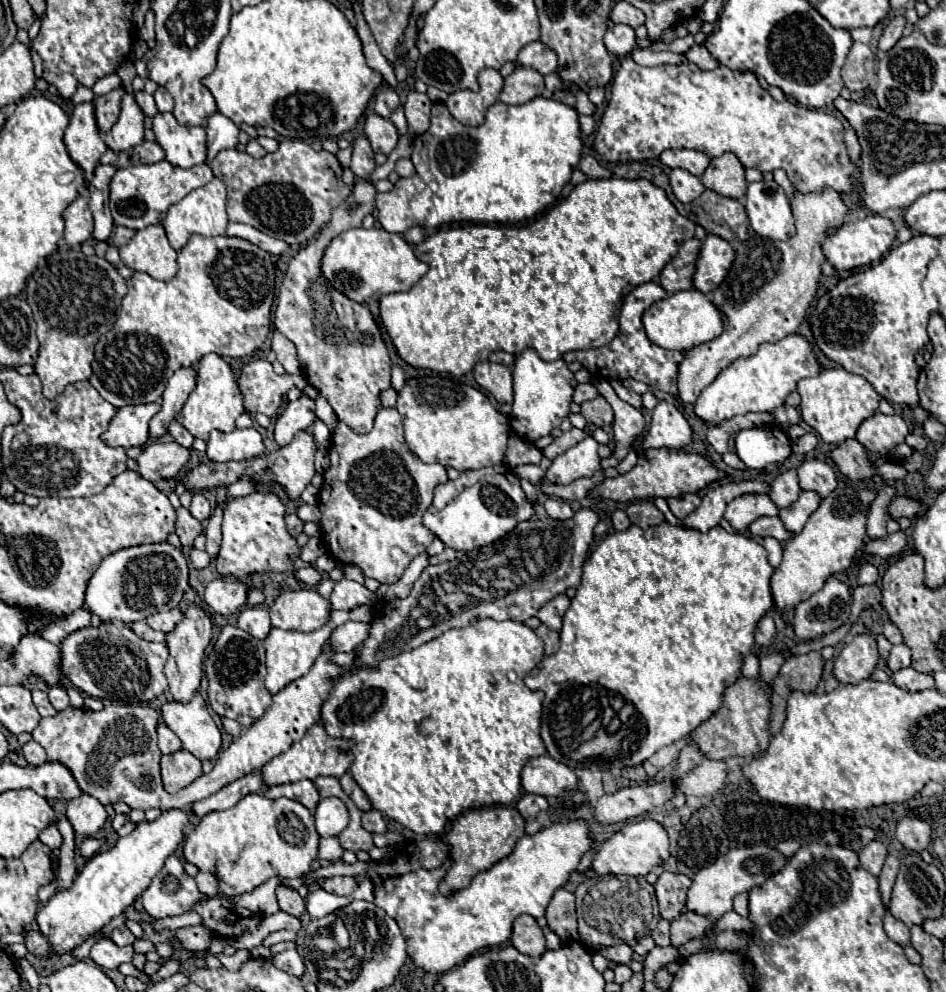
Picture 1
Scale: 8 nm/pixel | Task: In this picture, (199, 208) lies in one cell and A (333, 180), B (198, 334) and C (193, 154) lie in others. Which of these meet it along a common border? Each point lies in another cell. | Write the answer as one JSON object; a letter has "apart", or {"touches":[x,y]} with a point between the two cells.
{"A":{"touches":[226,196]},"B":{"touches":[203,235]},"C":"apart"}

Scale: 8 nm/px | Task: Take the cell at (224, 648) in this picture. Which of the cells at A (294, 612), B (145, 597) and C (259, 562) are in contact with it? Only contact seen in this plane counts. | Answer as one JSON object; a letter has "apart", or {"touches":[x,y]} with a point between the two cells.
{"A":"apart","B":"apart","C":"apart"}

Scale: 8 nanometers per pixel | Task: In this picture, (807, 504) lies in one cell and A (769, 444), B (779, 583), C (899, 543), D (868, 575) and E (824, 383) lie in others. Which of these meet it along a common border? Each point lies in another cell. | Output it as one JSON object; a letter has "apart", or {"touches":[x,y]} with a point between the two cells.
{"A":"apart","B":{"touches":[807,518]},"C":"apart","D":"apart","E":"apart"}

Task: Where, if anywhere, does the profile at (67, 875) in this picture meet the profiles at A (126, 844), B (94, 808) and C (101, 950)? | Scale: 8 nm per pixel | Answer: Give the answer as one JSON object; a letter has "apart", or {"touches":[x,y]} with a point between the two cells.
{"A":{"touches":[70,885]},"B":{"touches":[72,827]},"C":"apart"}

